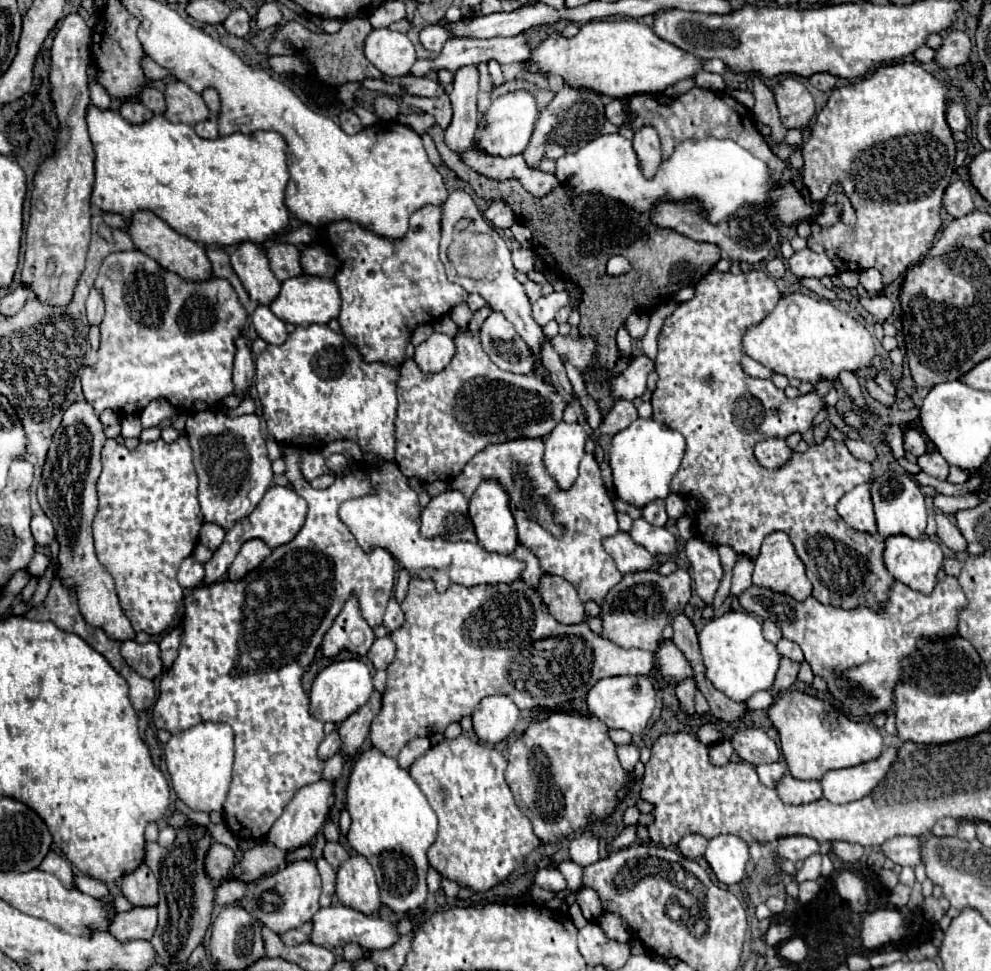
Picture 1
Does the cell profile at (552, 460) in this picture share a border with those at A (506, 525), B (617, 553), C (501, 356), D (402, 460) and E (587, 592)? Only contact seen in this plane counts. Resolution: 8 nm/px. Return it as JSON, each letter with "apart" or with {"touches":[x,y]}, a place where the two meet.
{"A":"apart","B":"apart","C":"apart","D":{"touches":[554,428]},"E":{"touches":[552,477]}}

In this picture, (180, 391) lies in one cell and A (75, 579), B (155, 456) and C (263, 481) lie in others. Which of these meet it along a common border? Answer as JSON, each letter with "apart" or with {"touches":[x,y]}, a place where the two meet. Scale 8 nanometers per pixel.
{"A":{"touches":[90,405]},"B":"apart","C":{"touches":[202,410]}}

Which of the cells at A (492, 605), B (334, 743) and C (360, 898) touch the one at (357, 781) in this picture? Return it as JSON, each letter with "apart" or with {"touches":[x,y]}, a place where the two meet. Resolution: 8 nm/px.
{"A":{"touches":[383,753]},"B":"apart","C":{"touches":[374,874]}}

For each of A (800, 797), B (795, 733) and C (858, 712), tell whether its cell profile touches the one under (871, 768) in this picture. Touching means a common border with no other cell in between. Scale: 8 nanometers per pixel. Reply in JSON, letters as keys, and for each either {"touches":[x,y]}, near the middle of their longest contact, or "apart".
{"A":{"touches":[821,788]},"B":{"touches":[854,765]},"C":"apart"}

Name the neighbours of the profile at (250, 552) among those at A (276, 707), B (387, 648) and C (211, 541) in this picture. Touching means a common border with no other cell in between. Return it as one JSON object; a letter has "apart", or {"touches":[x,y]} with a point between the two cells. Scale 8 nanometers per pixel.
{"A":{"touches":[250,571]},"B":"apart","C":"apart"}

